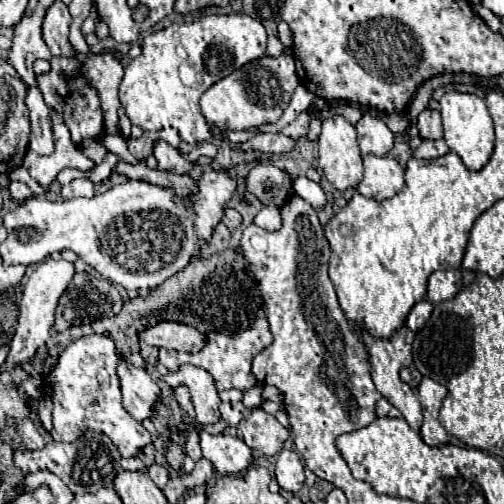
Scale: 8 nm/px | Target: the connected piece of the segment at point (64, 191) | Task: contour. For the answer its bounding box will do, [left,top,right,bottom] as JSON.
[61,178,95,200]

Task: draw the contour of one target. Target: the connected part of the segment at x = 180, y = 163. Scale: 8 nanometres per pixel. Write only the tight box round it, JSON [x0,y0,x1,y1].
[153,140,189,174]

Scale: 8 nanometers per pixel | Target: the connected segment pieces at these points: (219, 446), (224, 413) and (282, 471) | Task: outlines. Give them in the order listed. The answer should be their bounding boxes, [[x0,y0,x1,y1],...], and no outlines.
[[199,430,251,474],[219,401,251,427],[275,450,305,494]]

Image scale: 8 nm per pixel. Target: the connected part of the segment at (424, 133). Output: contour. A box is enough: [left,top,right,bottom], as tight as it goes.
[417,108,443,140]

